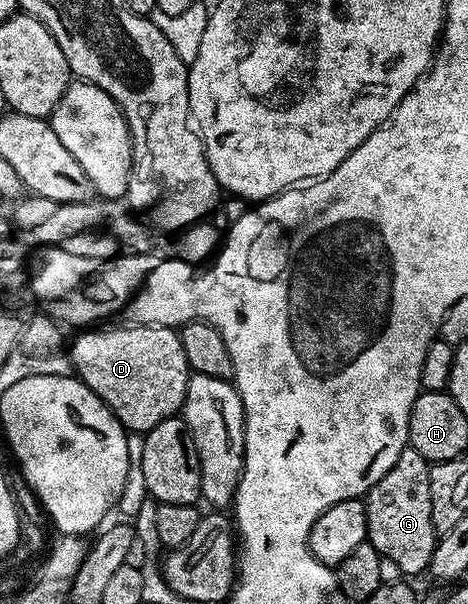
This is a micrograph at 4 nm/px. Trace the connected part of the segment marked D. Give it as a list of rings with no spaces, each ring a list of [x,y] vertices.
[[[123,325],[112,331],[87,329],[69,343],[69,358],[74,374],[96,397],[110,407],[119,422],[131,433],[146,433],[161,421],[180,414],[185,393],[189,368],[185,361],[185,349],[181,349],[179,332],[174,327],[148,327],[146,325]]]

